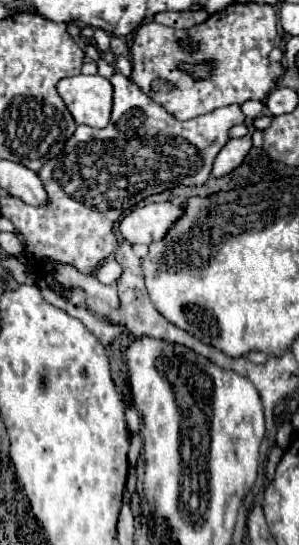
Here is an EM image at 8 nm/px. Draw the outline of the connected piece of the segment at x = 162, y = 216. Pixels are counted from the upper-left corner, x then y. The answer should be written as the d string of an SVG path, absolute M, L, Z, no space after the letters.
M153 202L131 210L119 222L119 234L131 244L151 244L167 234L179 214L183 214L183 210L171 202Z

